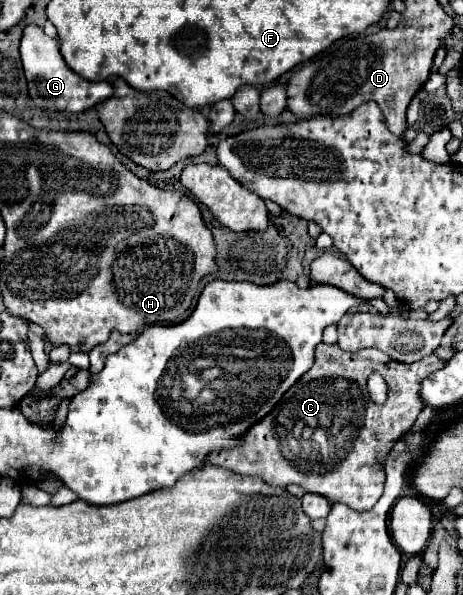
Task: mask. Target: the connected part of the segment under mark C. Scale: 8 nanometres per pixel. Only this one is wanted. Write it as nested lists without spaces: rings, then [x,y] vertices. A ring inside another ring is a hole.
[[[319,343],[315,351],[315,363],[287,395],[277,403],[277,407],[259,423],[255,423],[245,433],[245,443],[235,449],[223,449],[211,453],[207,463],[231,469],[239,475],[255,475],[265,483],[275,487],[287,487],[289,483],[301,485],[305,493],[317,493],[329,499],[331,503],[345,503],[355,511],[369,511],[383,493],[383,455],[393,449],[393,443],[405,435],[415,423],[417,415],[423,411],[423,399],[419,397],[419,383],[427,379],[431,373],[445,367],[445,359],[437,355],[427,355],[421,361],[411,365],[389,359],[379,349],[363,349],[357,353],[347,353],[337,345]],[[371,373],[381,373],[387,381],[387,387],[395,389],[395,399],[387,399],[385,405],[375,405],[367,395],[367,377]]]

